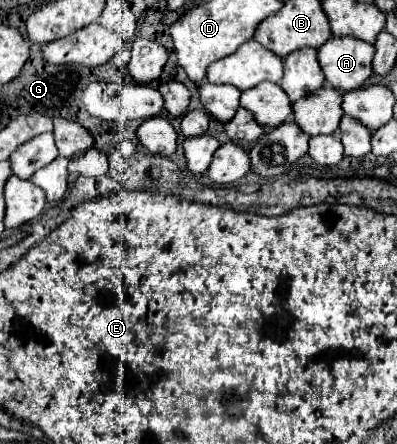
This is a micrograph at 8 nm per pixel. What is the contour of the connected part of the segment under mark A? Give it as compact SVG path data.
M330 37L318 49L318 61L326 75L326 85L356 91L372 77L374 45L352 37Z

